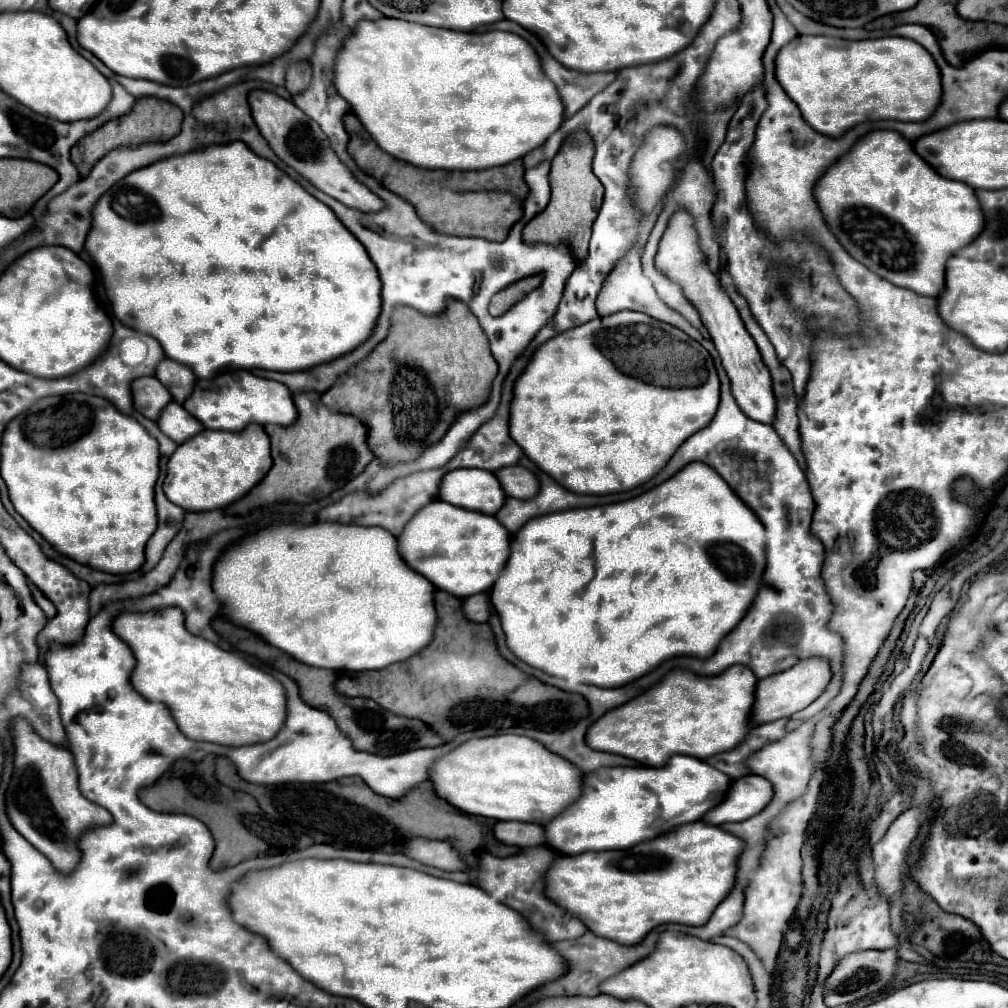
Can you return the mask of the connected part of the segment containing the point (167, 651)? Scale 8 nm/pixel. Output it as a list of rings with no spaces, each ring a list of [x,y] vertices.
[[[162,607],[146,613],[122,611],[114,617],[112,631],[124,639],[136,657],[136,667],[130,675],[132,687],[148,701],[164,703],[178,729],[192,741],[208,741],[226,747],[242,747],[268,741],[284,725],[284,687],[272,675],[246,663],[240,655],[224,651],[214,643],[192,635],[184,627],[184,613],[178,607]]]

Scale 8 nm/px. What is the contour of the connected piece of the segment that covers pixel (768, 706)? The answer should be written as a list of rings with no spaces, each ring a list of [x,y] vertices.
[[[802,659],[800,663],[796,663],[796,667],[790,667],[788,671],[770,675],[768,679],[760,679],[756,683],[756,697],[750,713],[750,723],[758,727],[782,717],[790,717],[796,711],[802,711],[826,689],[830,677],[830,665],[824,663],[824,659]]]

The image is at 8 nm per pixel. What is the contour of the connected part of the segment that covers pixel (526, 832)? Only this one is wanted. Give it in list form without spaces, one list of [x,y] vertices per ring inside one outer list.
[[[498,821],[492,827],[492,833],[498,841],[514,847],[534,847],[546,845],[544,831],[536,823],[516,823],[516,821]]]

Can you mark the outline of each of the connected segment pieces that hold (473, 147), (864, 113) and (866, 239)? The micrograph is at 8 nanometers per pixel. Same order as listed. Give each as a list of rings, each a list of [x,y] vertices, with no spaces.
[[[380,17],[376,21],[360,21],[356,29],[346,37],[344,45],[334,57],[334,85],[336,91],[350,103],[350,109],[354,115],[360,119],[364,129],[372,135],[372,139],[378,143],[380,149],[388,151],[400,161],[412,163],[416,167],[424,169],[460,169],[460,171],[470,171],[470,169],[490,169],[498,165],[512,163],[520,157],[524,157],[528,151],[540,147],[544,139],[552,131],[556,131],[562,123],[562,101],[558,97],[558,91],[554,83],[542,73],[540,69],[540,59],[530,47],[528,41],[514,33],[506,31],[486,31],[486,33],[464,33],[464,31],[450,31],[450,29],[440,29],[440,27],[428,27],[404,19],[388,19]]]
[[[798,35],[776,55],[776,79],[788,97],[800,107],[808,125],[822,135],[832,137],[844,135],[844,131],[864,121],[928,119],[932,109],[936,109],[936,103],[940,103],[940,73],[934,59],[922,45],[904,37],[846,41],[824,35]]]
[[[874,129],[862,135],[850,151],[844,153],[838,163],[832,163],[816,181],[814,199],[828,229],[856,261],[882,279],[928,297],[938,297],[944,291],[944,267],[948,257],[976,239],[980,227],[984,227],[984,215],[980,215],[980,203],[976,203],[972,187],[936,175],[936,171],[912,151],[912,143],[890,129]]]

